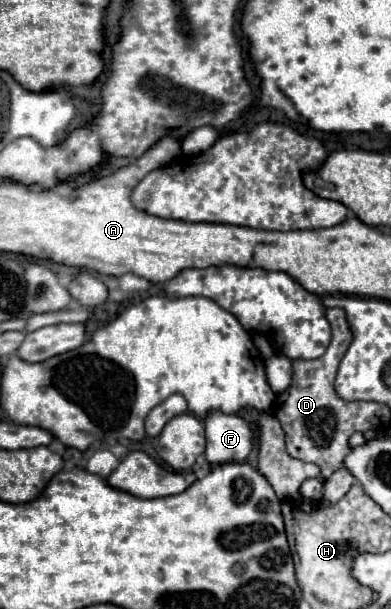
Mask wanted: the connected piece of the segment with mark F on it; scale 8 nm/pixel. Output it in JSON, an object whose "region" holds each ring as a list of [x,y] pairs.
{"region":[[[211,412],[205,418],[207,450],[205,458],[211,464],[243,462],[253,450],[253,432],[237,414]]]}

